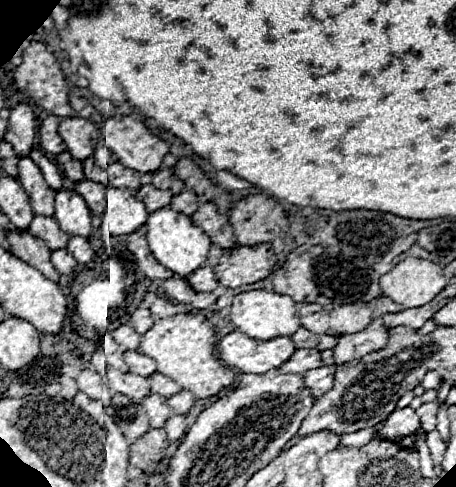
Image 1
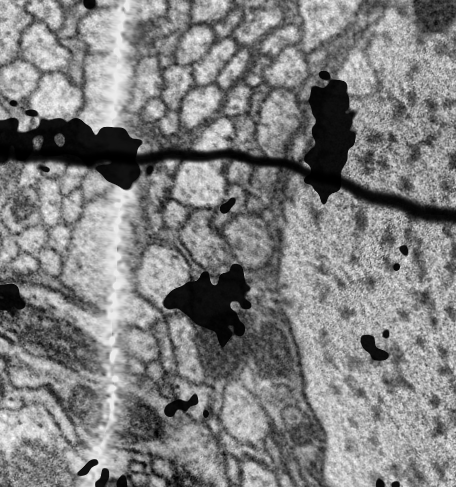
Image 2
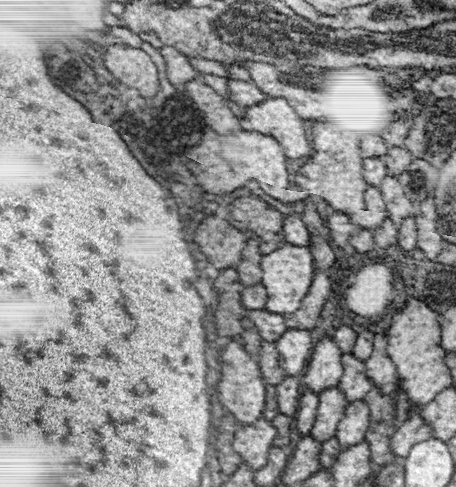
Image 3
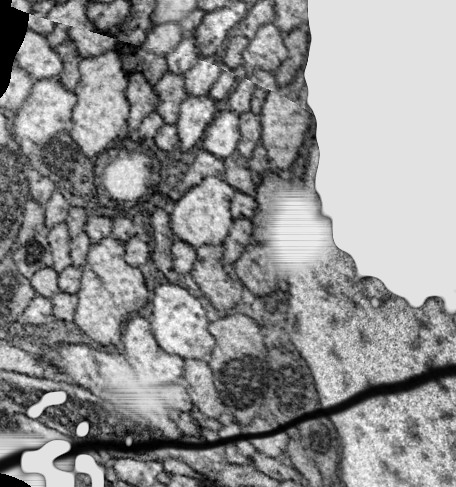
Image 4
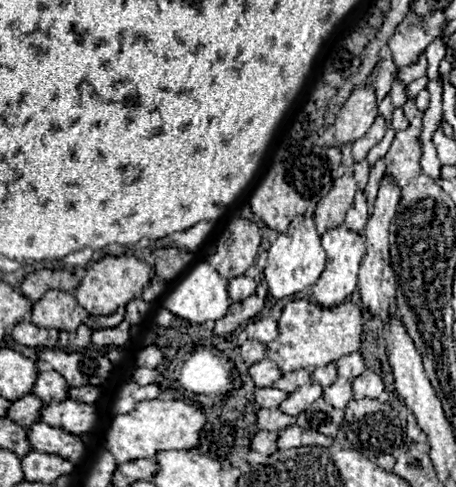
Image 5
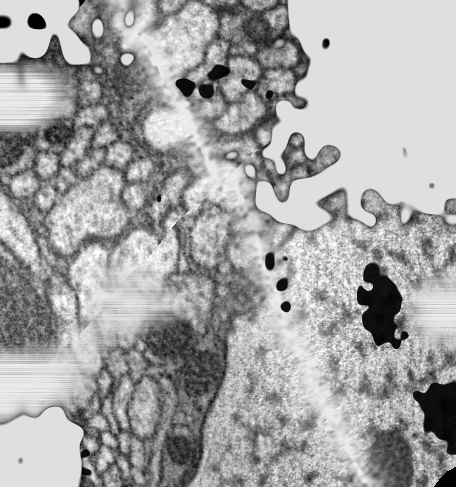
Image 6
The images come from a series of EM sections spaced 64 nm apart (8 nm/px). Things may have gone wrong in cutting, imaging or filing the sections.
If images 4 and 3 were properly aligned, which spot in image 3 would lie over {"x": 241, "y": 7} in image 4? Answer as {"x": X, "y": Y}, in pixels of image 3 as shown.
{"x": 291, "y": 476}

